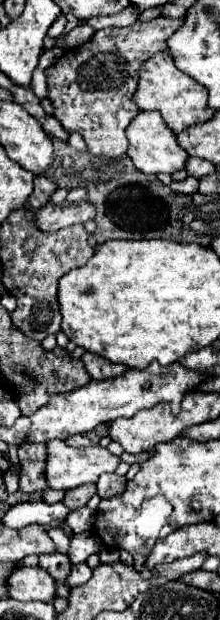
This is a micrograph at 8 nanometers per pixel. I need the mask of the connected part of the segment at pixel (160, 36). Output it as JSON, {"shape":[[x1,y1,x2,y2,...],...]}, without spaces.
{"shape":[[157,16,147,22,135,22,127,28,101,28,89,42,67,50,57,64,47,68,47,88,55,106,55,118,67,132,81,134,91,154,119,158,127,152,125,130,141,112,133,102,139,84,139,70,149,56,167,52,167,38,181,28,183,22,183,18]]}

